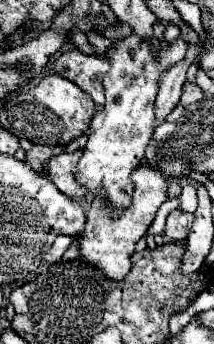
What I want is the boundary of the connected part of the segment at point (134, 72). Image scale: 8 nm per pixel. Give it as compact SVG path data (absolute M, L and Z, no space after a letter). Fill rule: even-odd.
M130 34L128 38L114 40L106 50L106 60L110 64L108 74L100 80L106 88L104 110L96 112L90 120L90 136L84 148L84 154L76 166L76 180L84 184L94 196L98 190L108 194L108 204L114 208L126 208L132 200L132 170L142 162L144 150L152 140L156 128L154 102L158 94L160 76L174 68L186 54L188 42L178 36L174 42L152 36L148 42ZM154 46L160 46L160 54L154 52Z

